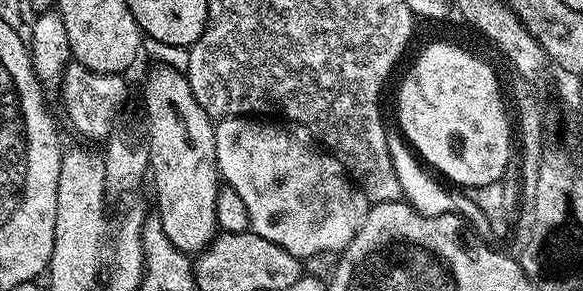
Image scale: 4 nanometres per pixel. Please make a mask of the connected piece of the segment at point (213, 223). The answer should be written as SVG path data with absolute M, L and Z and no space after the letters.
M159 63L148 75L143 85L143 109L147 112L145 136L151 156L149 181L155 184L155 209L161 226L180 252L197 255L217 235L217 199L221 190L221 174L217 167L216 122L205 111L205 107L197 103L191 84L187 82L186 72L172 69L166 63Z

